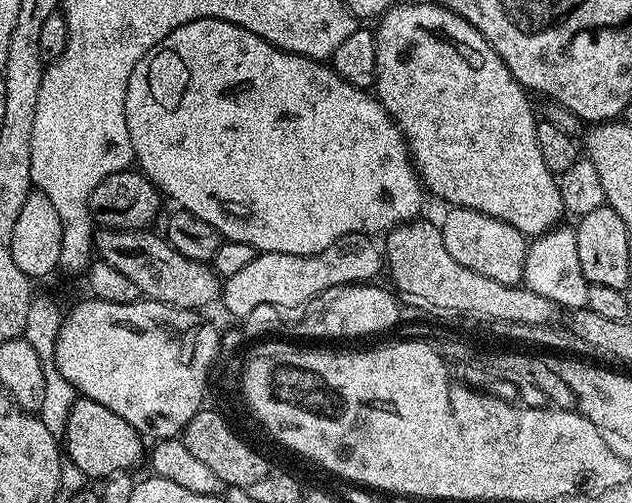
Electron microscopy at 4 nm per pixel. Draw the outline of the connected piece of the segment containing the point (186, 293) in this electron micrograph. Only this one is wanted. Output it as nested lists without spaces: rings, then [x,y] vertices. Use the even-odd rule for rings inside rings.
[[[152,228],[142,230],[97,229],[94,234],[95,257],[101,262],[110,264],[110,268],[118,268],[118,272],[123,272],[140,289],[141,295],[149,302],[170,304],[174,308],[182,308],[183,310],[203,311],[204,306],[210,305],[215,298],[217,301],[222,294],[222,280],[211,265],[182,256],[182,252],[178,252],[169,244],[167,237],[160,235],[159,238],[154,231],[155,229]]]

